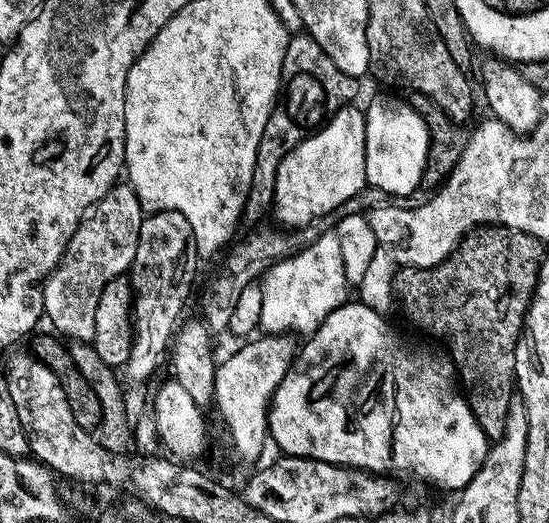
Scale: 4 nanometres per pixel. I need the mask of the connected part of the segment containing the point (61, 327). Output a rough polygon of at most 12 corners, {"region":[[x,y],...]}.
{"region":[[114,185],[45,280],[45,317],[92,342],[95,307],[130,272],[141,204]]}

